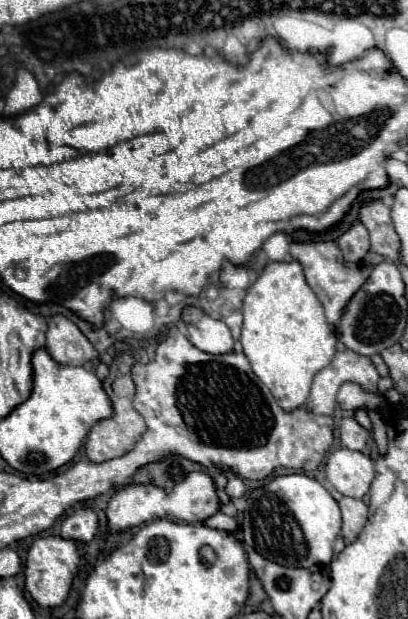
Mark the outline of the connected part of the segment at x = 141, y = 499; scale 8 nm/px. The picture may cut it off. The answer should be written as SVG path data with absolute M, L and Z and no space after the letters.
M191 471L185 475L183 483L175 485L171 491L157 487L153 483L141 485L141 483L127 483L115 495L109 499L107 505L107 519L109 519L109 529L111 531L123 531L133 525L147 523L157 517L171 517L187 523L199 523L205 521L207 517L215 515L219 511L219 497L213 479L205 471Z

